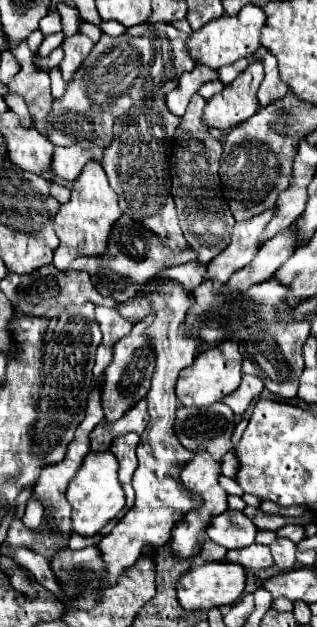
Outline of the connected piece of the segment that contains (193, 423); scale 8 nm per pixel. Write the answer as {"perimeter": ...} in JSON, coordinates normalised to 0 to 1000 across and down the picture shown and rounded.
{"perimeter":[[[681,641],[669,648],[568,648],[555,654],[549,692],[593,718],[650,718],[675,734],[700,734],[713,721],[738,715],[732,689],[744,679],[738,657],[707,644]]]}

